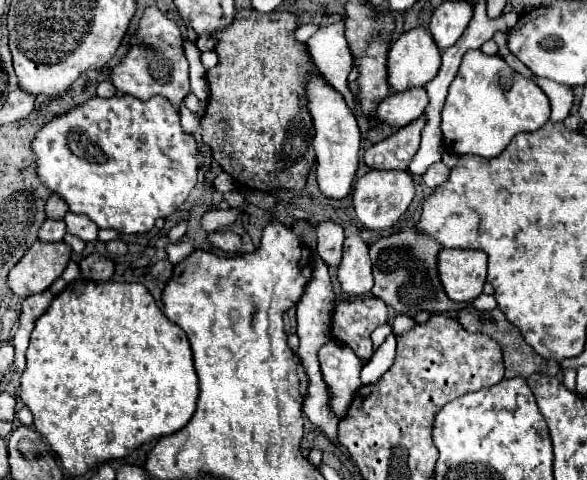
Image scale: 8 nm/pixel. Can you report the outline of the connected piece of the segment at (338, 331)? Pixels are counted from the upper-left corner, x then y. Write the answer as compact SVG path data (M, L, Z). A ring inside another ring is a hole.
M373 295L353 301L339 301L333 313L331 335L335 341L351 347L355 355L367 363L373 355L371 333L375 327L387 323L387 315L387 305Z

